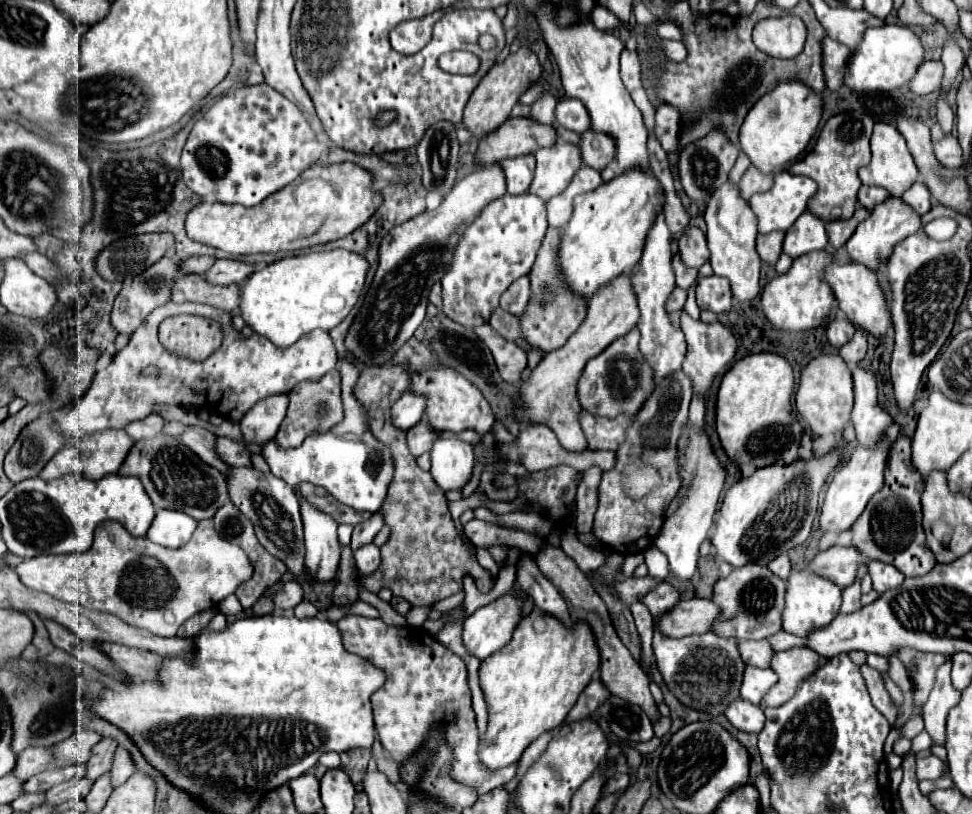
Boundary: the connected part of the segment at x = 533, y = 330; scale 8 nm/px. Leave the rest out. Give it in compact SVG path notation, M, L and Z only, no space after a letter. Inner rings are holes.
M547 229L545 241L541 243L541 249L537 253L537 261L529 273L531 299L523 315L519 317L521 335L525 337L525 341L545 353L551 353L553 349L565 345L565 341L579 329L587 315L587 303L577 301L577 297L569 297L569 289L561 285L561 273L557 273L557 245L561 243L561 233L563 229Z

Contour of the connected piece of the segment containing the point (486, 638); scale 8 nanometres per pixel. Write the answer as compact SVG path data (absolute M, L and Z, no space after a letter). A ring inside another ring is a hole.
M505 593L465 619L463 643L479 661L483 661L509 641L519 621L521 601L517 601L513 593Z

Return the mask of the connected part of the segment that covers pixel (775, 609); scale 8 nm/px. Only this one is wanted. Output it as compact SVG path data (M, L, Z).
M745 565L733 569L729 577L715 583L713 601L721 607L721 617L713 625L713 631L723 637L737 639L765 639L781 629L781 613L785 609L785 581L761 565Z

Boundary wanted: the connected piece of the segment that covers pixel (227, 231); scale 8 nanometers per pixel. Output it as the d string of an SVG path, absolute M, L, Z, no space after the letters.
M355 163L313 165L299 179L269 195L261 205L241 207L225 203L201 203L187 215L187 233L191 239L219 247L231 255L297 251L323 245L353 233L365 225L381 205L379 191L373 189L373 177Z

